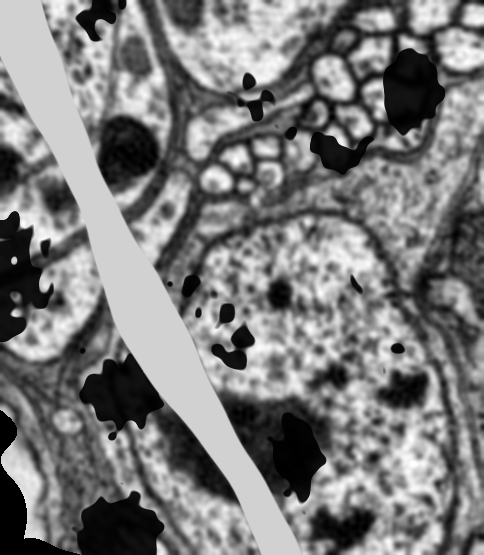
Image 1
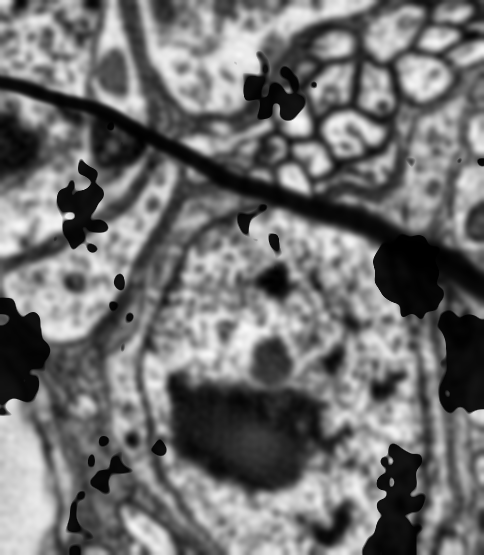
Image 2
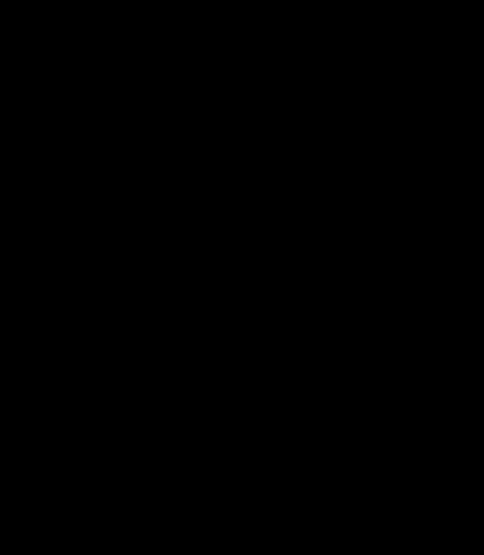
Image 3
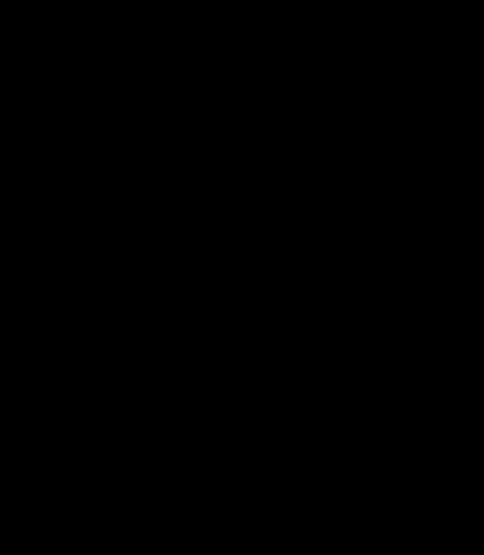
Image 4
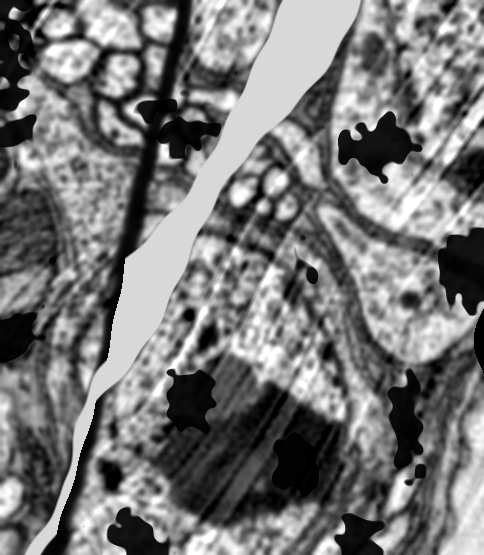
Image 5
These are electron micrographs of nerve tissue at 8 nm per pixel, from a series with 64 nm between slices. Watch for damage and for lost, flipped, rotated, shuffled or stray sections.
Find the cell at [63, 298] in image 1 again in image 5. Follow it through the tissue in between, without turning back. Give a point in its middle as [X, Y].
[416, 309]

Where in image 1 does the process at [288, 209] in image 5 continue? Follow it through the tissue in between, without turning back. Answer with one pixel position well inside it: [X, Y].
[216, 180]

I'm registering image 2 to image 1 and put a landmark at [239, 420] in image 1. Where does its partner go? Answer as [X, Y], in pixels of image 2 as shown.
[228, 414]

